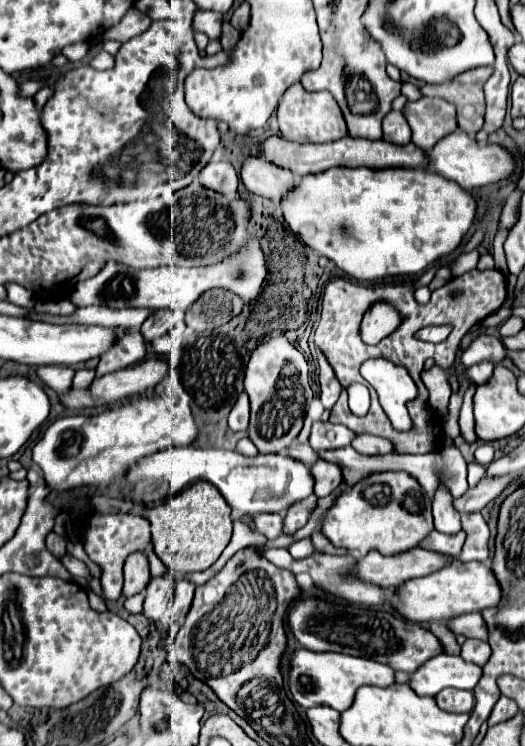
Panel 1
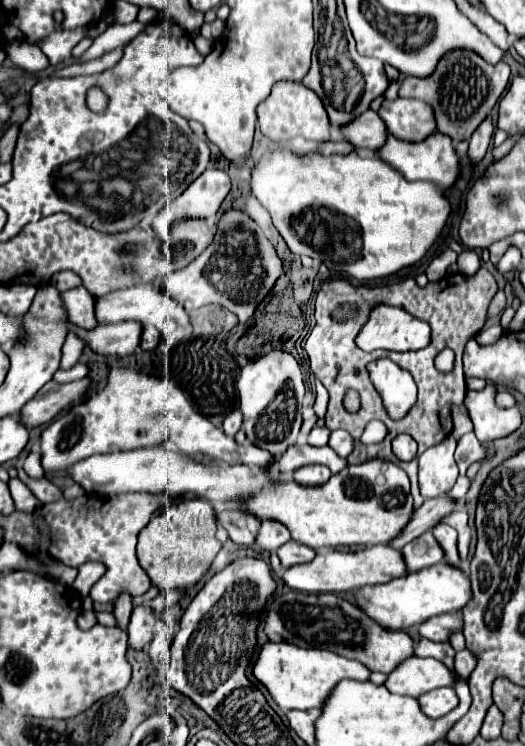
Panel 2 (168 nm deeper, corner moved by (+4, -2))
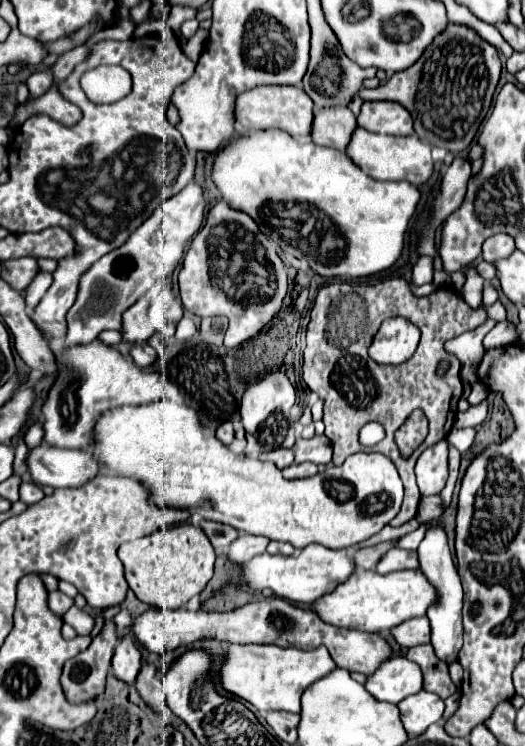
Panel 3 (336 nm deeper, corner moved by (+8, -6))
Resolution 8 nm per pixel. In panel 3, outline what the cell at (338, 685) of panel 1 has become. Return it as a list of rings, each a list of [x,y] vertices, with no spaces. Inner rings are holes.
[[[233,644],[229,648],[227,662],[221,668],[221,684],[231,694],[251,702],[259,712],[285,710],[299,714],[303,690],[307,690],[311,682],[317,682],[319,678],[331,674],[331,670],[335,670],[335,662],[331,660],[331,654],[327,654],[325,646],[303,652],[275,644]]]

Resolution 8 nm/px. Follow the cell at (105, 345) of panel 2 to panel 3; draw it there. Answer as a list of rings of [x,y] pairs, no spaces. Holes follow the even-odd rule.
[[[139,300],[129,310],[123,312],[121,336],[123,336],[125,342],[131,342],[131,344],[139,342],[139,344],[143,344],[145,340],[149,340],[153,336],[155,330],[149,324],[147,308],[149,308],[149,304],[145,300]]]

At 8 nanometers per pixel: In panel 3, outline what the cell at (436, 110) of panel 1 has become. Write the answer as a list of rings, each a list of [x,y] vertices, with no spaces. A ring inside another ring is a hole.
[[[365,102],[357,116],[361,128],[377,134],[411,136],[415,134],[411,114],[397,102]]]

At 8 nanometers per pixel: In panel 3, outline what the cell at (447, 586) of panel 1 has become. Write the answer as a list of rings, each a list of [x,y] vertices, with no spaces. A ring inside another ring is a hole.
[[[359,570],[333,592],[319,598],[313,604],[313,610],[321,616],[323,622],[335,626],[345,626],[361,632],[387,632],[409,618],[425,616],[429,606],[435,602],[439,602],[437,590],[421,570],[403,570],[385,576],[369,570]]]

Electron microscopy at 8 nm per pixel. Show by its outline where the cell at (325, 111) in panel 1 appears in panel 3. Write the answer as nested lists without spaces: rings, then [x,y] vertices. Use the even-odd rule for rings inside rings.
[[[257,86],[243,92],[235,104],[235,120],[245,130],[269,130],[277,128],[293,138],[311,138],[313,102],[305,90],[297,86]]]

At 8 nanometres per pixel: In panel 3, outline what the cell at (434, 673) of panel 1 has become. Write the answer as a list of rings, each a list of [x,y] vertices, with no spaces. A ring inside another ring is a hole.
[[[395,656],[367,678],[365,688],[377,700],[399,704],[403,698],[423,690],[423,674],[415,662],[405,656]]]

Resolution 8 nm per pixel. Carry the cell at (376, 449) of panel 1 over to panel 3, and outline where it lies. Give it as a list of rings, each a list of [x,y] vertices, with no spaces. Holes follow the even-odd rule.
[[[315,436],[311,440],[299,438],[295,442],[295,462],[313,462],[313,464],[329,464],[333,456],[331,442],[327,442],[327,436]]]

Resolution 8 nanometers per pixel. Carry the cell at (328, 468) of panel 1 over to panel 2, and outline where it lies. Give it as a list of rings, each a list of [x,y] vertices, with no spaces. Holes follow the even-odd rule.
[[[311,464],[311,466],[303,466],[303,468],[295,470],[293,478],[295,478],[295,482],[299,482],[303,486],[321,486],[323,482],[327,482],[327,478],[331,478],[331,470],[327,466]]]

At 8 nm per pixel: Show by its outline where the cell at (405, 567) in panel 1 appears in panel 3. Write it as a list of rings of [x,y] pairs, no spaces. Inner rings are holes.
[[[311,544],[303,548],[297,558],[295,556],[271,556],[271,554],[261,554],[243,564],[243,580],[249,590],[263,590],[271,588],[275,596],[287,598],[297,604],[313,604],[319,600],[323,594],[335,590],[341,582],[345,582],[351,574],[355,574],[357,566],[351,562],[351,554],[347,550],[331,550],[319,544]]]

